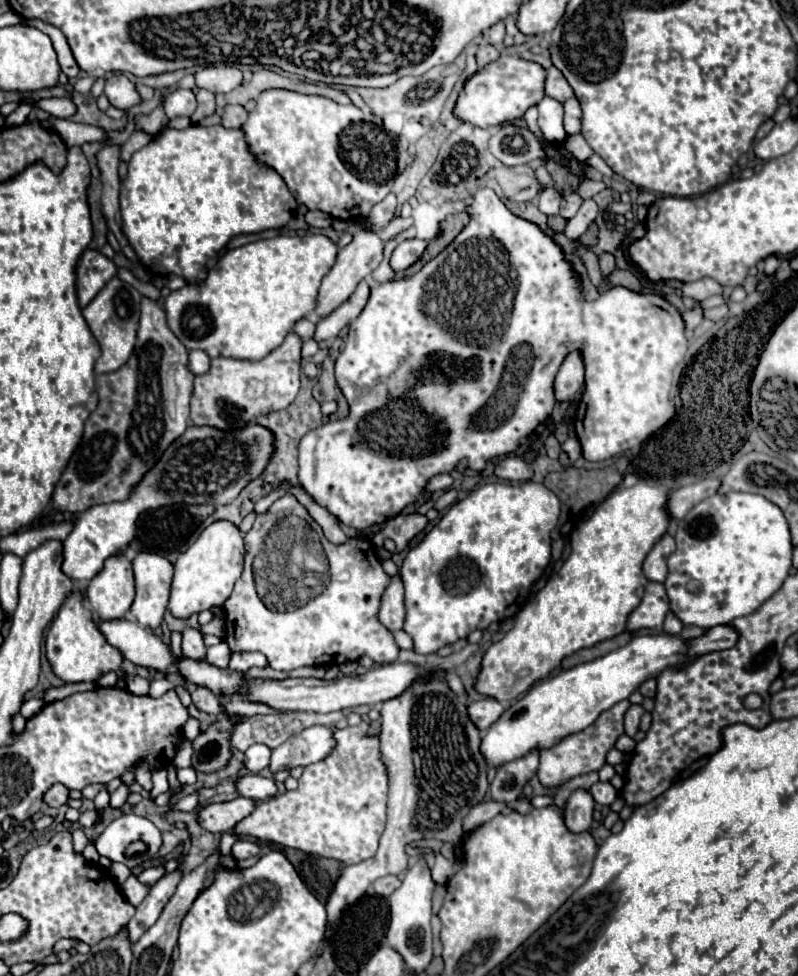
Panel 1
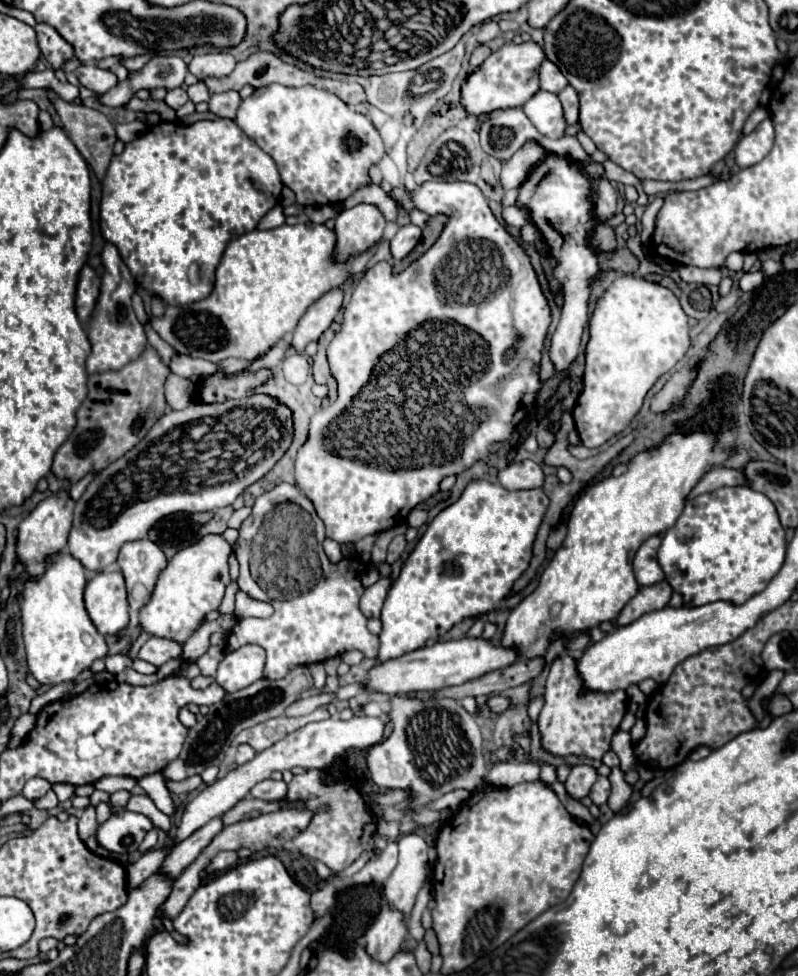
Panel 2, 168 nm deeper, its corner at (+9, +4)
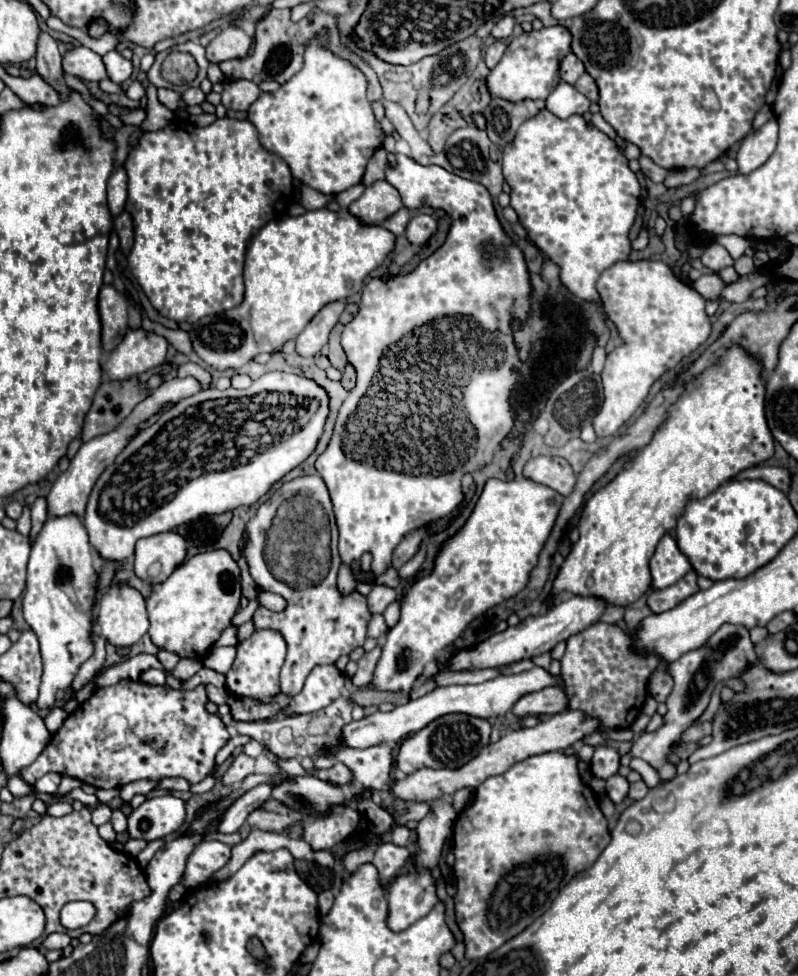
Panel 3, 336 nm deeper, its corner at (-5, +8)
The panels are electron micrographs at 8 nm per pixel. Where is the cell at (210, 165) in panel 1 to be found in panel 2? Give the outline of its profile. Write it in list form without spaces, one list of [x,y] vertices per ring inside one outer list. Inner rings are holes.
[[[200,120],[190,126],[160,122],[128,142],[124,152],[112,158],[102,184],[100,232],[118,248],[142,288],[160,294],[166,304],[192,304],[210,294],[214,268],[226,244],[240,234],[252,232],[260,218],[278,204],[280,192],[282,182],[274,160],[234,120]]]

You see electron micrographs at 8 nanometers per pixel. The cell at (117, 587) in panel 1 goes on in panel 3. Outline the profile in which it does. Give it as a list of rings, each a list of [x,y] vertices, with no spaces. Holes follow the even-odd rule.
[[[126,584],[108,588],[98,602],[98,628],[108,644],[134,646],[148,632],[144,596]]]

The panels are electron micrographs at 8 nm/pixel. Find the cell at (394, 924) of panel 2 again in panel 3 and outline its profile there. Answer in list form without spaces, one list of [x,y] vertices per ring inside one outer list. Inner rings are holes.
[[[416,868],[412,874],[398,876],[388,890],[388,902],[388,926],[396,932],[424,918],[438,902],[432,872],[428,868]]]

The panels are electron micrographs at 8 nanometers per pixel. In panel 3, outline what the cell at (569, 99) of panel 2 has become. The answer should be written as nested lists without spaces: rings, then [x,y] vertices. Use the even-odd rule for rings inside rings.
[[[590,74],[580,76],[580,80],[576,80],[574,86],[576,86],[578,92],[582,92],[584,96],[588,96],[592,102],[598,100],[598,86],[596,86],[596,82],[594,82],[594,78]]]

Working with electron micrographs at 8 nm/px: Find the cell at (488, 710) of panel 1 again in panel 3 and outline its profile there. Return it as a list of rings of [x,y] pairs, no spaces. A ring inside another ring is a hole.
[[[550,686],[550,688],[544,688],[544,690],[538,690],[538,692],[532,692],[528,696],[522,696],[512,712],[522,718],[522,716],[532,716],[532,714],[558,714],[558,712],[564,712],[568,710],[568,696],[564,692],[562,686]]]

